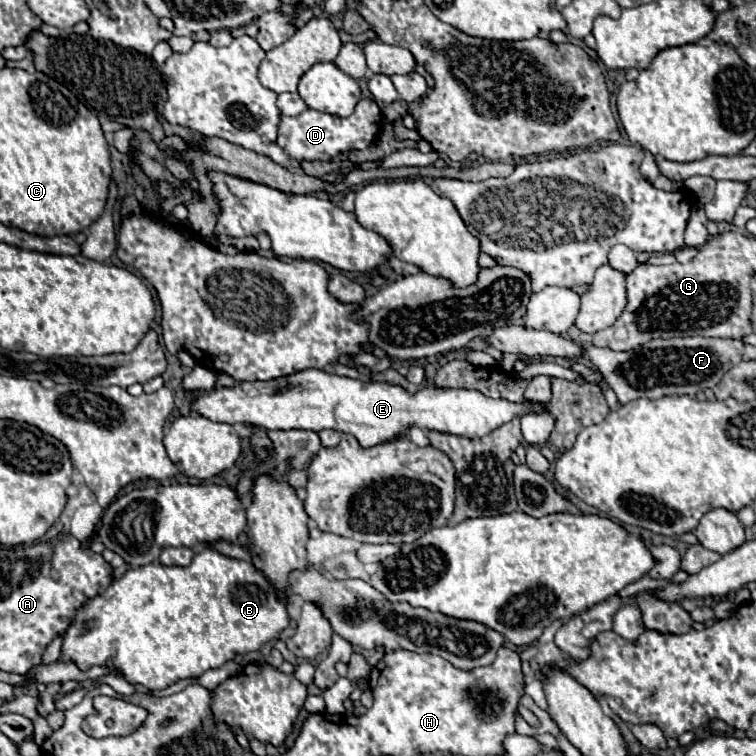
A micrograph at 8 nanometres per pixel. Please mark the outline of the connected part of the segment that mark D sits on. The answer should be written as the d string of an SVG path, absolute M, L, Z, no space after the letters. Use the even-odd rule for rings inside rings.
M361 99L355 111L345 119L307 109L303 111L303 115L297 115L297 117L281 115L279 135L275 143L297 161L331 161L339 153L367 149L377 137L381 123L383 123L383 115L379 105L373 99Z

